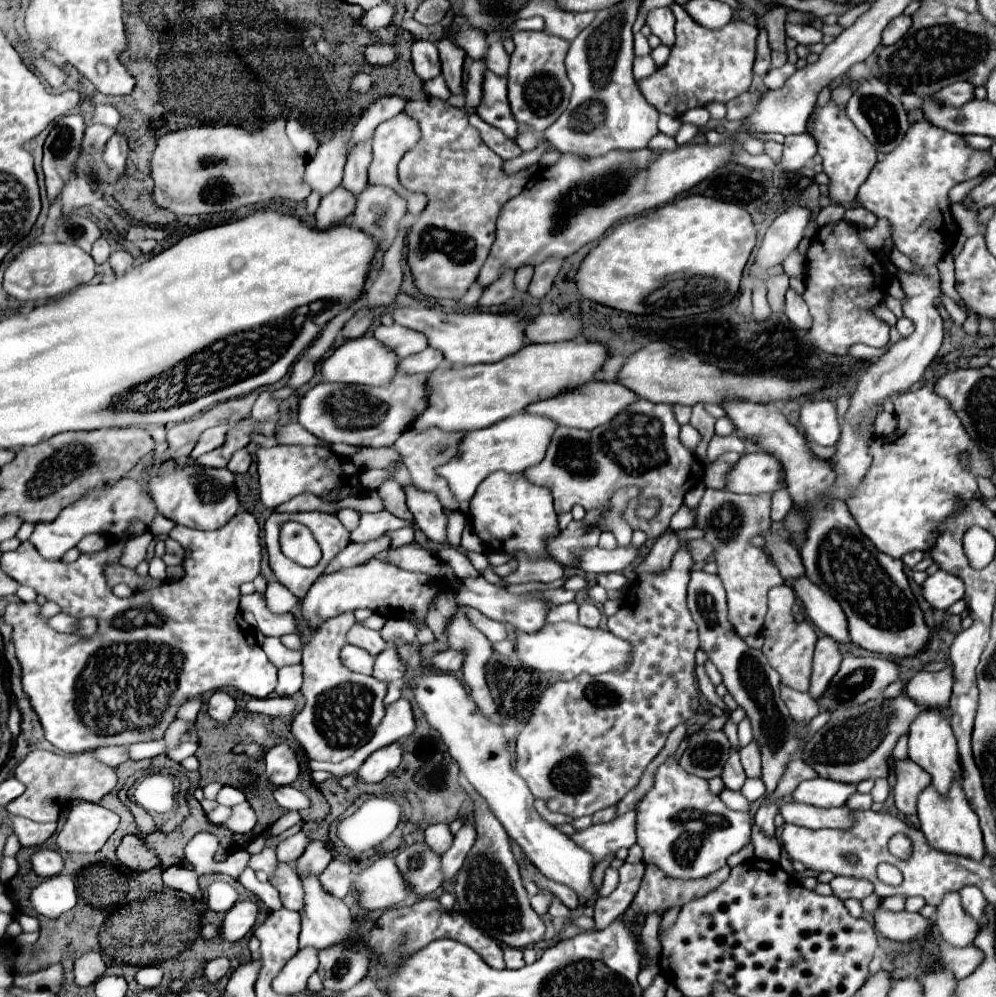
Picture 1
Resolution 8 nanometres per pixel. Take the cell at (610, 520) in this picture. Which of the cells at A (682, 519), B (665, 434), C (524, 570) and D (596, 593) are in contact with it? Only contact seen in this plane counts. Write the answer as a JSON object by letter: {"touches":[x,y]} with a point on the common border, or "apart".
{"A":"apart","B":{"touches":[614,493]},"C":{"touches":[559,562]},"D":"apart"}

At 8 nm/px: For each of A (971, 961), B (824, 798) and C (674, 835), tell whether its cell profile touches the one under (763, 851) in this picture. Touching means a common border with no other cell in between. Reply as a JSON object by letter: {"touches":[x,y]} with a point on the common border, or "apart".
{"A":"apart","B":"apart","C":{"touches":[751,831]}}

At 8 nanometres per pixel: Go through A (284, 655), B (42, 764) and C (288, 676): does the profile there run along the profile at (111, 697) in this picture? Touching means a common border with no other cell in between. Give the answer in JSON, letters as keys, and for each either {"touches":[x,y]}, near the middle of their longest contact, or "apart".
{"A":{"touches":[268,657]},"B":{"touches":[73,753]},"C":{"touches":[277,679]}}

